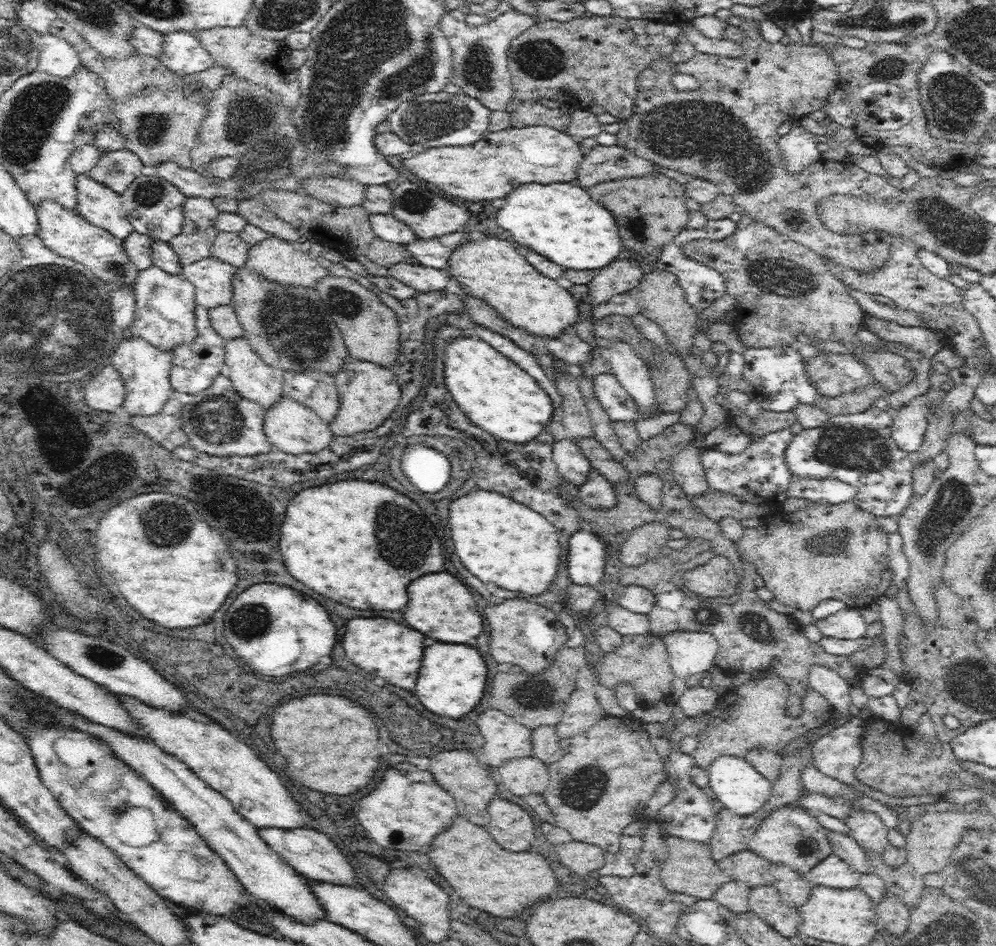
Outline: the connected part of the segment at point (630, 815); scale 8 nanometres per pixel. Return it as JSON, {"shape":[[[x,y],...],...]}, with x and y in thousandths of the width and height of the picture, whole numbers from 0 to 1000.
{"shape":[[[636,755],[608,757],[584,776],[561,781],[560,788],[563,801],[549,809],[551,828],[544,838],[553,856],[554,870],[567,875],[580,890],[601,893],[612,902],[620,901],[624,876],[647,863],[649,848],[659,831],[670,823],[667,803],[659,795],[645,763]]]}

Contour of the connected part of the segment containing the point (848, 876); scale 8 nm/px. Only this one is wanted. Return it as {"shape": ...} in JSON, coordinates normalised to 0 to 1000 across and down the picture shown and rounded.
{"shape":[[[833,902],[809,922],[809,931],[815,937],[853,939],[862,934],[863,924],[840,903]]]}

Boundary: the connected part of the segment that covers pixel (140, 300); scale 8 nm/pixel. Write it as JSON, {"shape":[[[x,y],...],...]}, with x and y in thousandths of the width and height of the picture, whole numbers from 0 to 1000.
{"shape":[[[152,279],[149,283],[136,288],[132,303],[136,313],[136,325],[131,347],[135,352],[163,368],[174,368],[181,360],[195,357],[195,303],[183,288],[167,288],[159,280]]]}

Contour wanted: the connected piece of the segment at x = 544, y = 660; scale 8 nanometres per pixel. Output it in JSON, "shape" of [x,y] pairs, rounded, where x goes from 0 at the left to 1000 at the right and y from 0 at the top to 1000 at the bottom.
{"shape":[[[508,632],[502,638],[486,643],[486,651],[490,653],[492,660],[490,687],[494,696],[498,700],[520,702],[520,705],[528,711],[543,709],[570,674],[566,662],[558,654],[558,650],[542,638],[522,632]]]}

